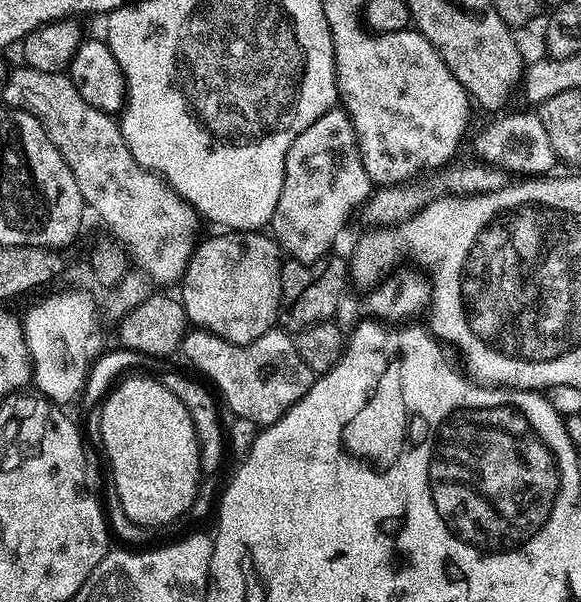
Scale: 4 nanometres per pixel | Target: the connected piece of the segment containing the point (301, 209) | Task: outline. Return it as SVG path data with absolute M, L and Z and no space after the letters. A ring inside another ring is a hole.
M343 108L327 110L296 137L290 152L286 152L282 192L270 223L271 233L289 259L313 262L333 249L332 241L343 232L352 210L359 211L373 193L374 184L362 164L350 116Z

